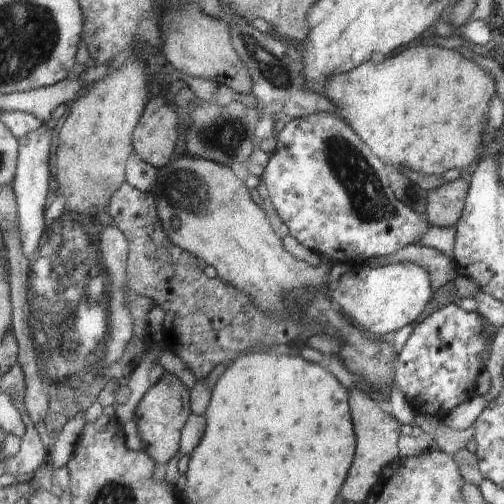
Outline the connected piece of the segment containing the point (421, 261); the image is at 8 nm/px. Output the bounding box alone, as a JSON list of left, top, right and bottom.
[366,243,461,290]

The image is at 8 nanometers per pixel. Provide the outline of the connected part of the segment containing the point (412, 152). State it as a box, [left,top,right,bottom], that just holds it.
[320,46,494,176]

